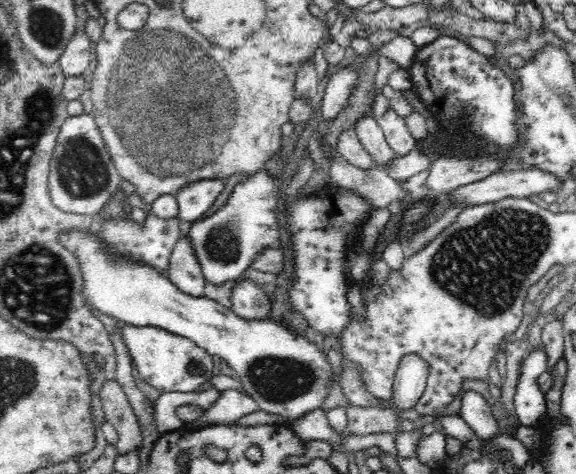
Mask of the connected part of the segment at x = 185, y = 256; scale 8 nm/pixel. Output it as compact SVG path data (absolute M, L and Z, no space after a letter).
M185 234L172 248L168 271L167 278L180 291L194 297L205 296L206 281Z

